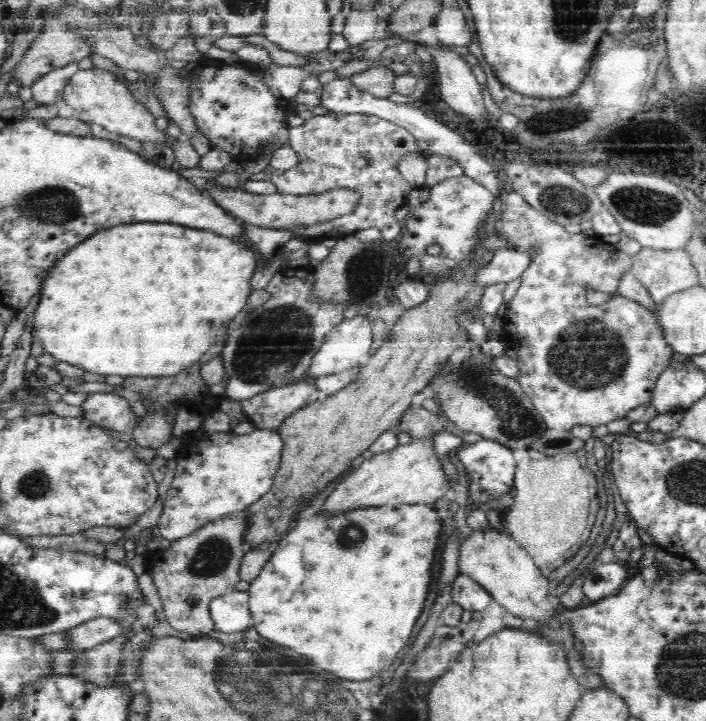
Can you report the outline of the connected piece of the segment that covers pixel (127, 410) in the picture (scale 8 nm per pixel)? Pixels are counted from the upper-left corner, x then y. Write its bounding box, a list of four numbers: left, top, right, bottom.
[82,392,138,432]

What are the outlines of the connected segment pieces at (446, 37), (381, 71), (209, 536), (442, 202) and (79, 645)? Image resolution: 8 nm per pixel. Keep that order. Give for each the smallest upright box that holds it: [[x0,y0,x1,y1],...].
[[433,4,474,46],[351,67,396,99],[150,514,250,637],[400,174,495,279],[66,616,126,650]]

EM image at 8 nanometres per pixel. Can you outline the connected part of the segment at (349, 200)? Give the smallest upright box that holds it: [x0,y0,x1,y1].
[211,186,362,229]

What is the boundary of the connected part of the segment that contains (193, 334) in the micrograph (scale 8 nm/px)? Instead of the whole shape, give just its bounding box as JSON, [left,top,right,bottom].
[33,222,262,377]

